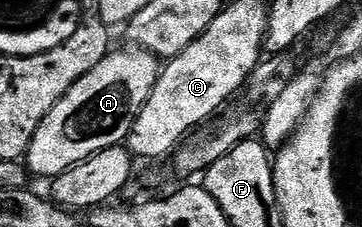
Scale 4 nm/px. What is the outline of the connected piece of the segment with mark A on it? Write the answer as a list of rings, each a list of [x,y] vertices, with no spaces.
[[[112,50],[101,61],[101,65],[89,69],[89,73],[85,73],[85,77],[81,77],[81,81],[77,81],[73,89],[69,89],[69,93],[65,93],[65,97],[53,105],[45,121],[41,121],[25,156],[25,166],[32,176],[40,175],[44,181],[50,181],[81,161],[101,153],[101,149],[120,146],[126,140],[137,121],[137,113],[141,113],[145,101],[149,101],[149,93],[153,93],[153,85],[157,85],[161,70],[160,60],[151,52],[127,50],[131,51]]]

